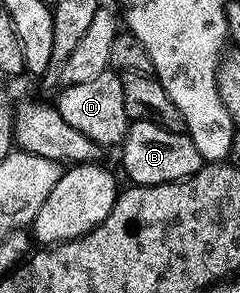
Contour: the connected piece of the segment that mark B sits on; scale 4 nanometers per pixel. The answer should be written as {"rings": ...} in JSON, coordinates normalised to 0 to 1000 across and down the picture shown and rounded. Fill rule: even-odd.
{"rings":[[[554,413],[538,423],[533,454],[496,498],[500,549],[517,560],[517,590],[558,631],[671,631],[725,625],[808,597],[838,563],[854,560],[825,502],[779,461],[779,451],[729,454],[621,413]]]}

